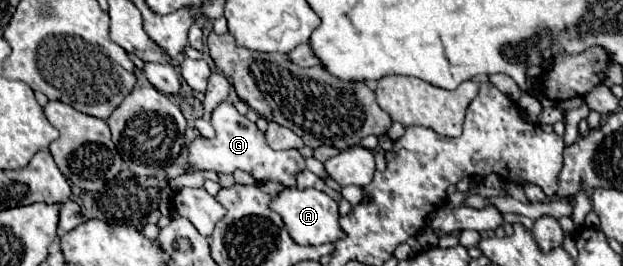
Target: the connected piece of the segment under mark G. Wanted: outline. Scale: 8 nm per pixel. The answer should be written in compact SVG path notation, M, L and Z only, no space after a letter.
M221 103L213 115L211 125L215 127L215 139L195 139L187 147L187 161L191 169L199 171L217 171L217 173L233 173L235 169L243 169L255 177L255 181L275 181L285 187L293 187L297 175L305 169L305 159L297 149L275 151L267 145L265 133L257 129L245 115L241 115L231 103Z

